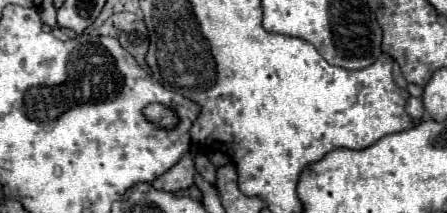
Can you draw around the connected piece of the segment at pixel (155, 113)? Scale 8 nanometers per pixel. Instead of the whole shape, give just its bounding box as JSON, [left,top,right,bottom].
[143,104,179,130]

